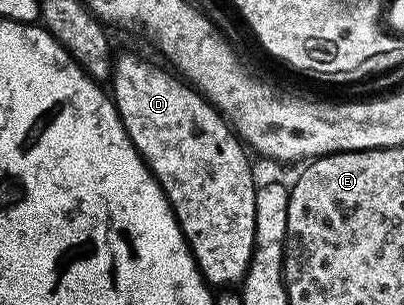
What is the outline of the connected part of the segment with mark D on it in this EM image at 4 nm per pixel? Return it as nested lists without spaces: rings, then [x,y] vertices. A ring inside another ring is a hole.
[[[117,54],[112,59],[111,97],[131,144],[135,144],[139,156],[149,165],[149,171],[157,177],[167,200],[173,205],[173,215],[181,225],[183,236],[189,241],[189,251],[206,282],[213,288],[233,288],[248,272],[255,245],[258,183],[253,182],[250,155],[221,111],[188,82],[166,70],[152,66],[133,54]]]

